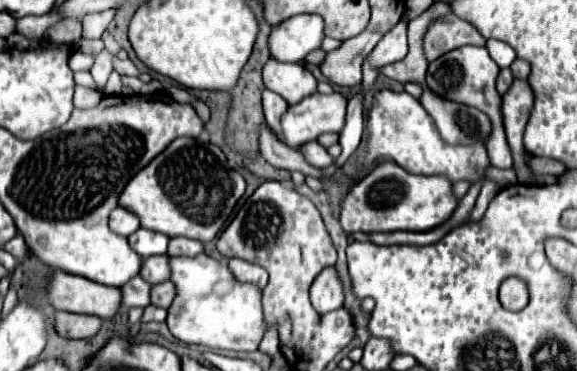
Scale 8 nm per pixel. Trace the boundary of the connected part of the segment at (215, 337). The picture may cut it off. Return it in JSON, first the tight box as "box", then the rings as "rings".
{"box":[167,254,263,352],"rings":[[[207,254],[193,258],[171,258],[171,282],[177,288],[177,300],[169,306],[167,326],[171,334],[185,344],[201,344],[209,348],[253,352],[263,334],[261,292],[253,284],[241,284],[233,278],[225,260],[215,260]]]}

